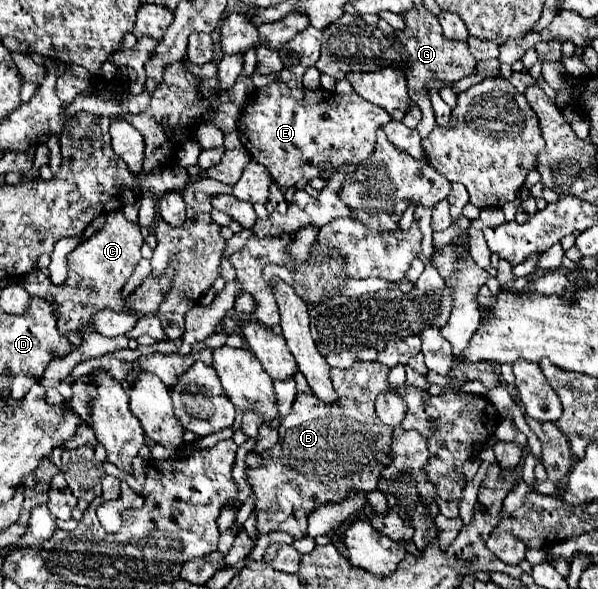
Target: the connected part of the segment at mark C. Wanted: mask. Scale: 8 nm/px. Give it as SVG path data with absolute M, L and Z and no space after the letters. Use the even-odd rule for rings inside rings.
M111 212L107 214L107 222L101 230L97 230L89 240L81 242L71 254L67 254L69 276L61 286L51 284L51 280L41 270L31 270L29 274L25 274L25 278L19 278L19 284L29 294L53 298L59 312L57 328L61 330L61 334L67 334L69 330L93 332L93 328L89 326L89 318L99 310L109 308L115 312L127 312L127 300L121 296L121 290L131 278L137 262L141 260L141 246L143 234L139 230L139 224L129 222L121 212Z

